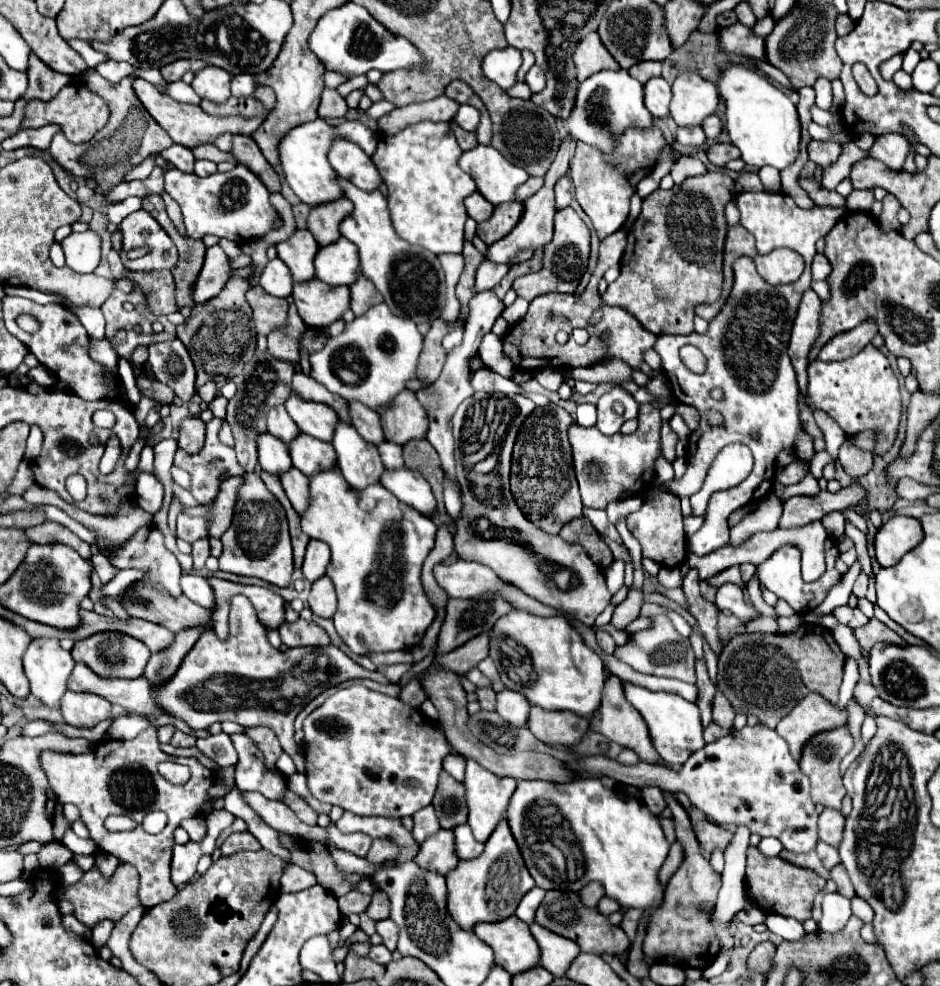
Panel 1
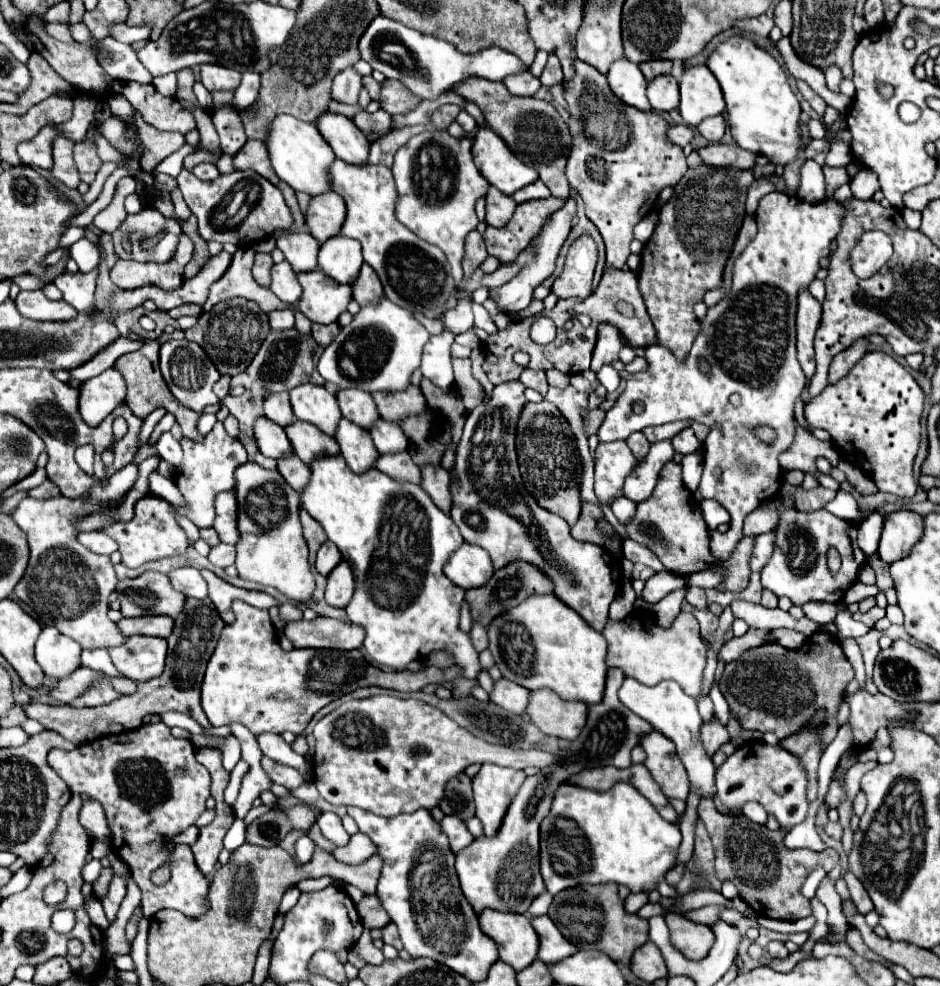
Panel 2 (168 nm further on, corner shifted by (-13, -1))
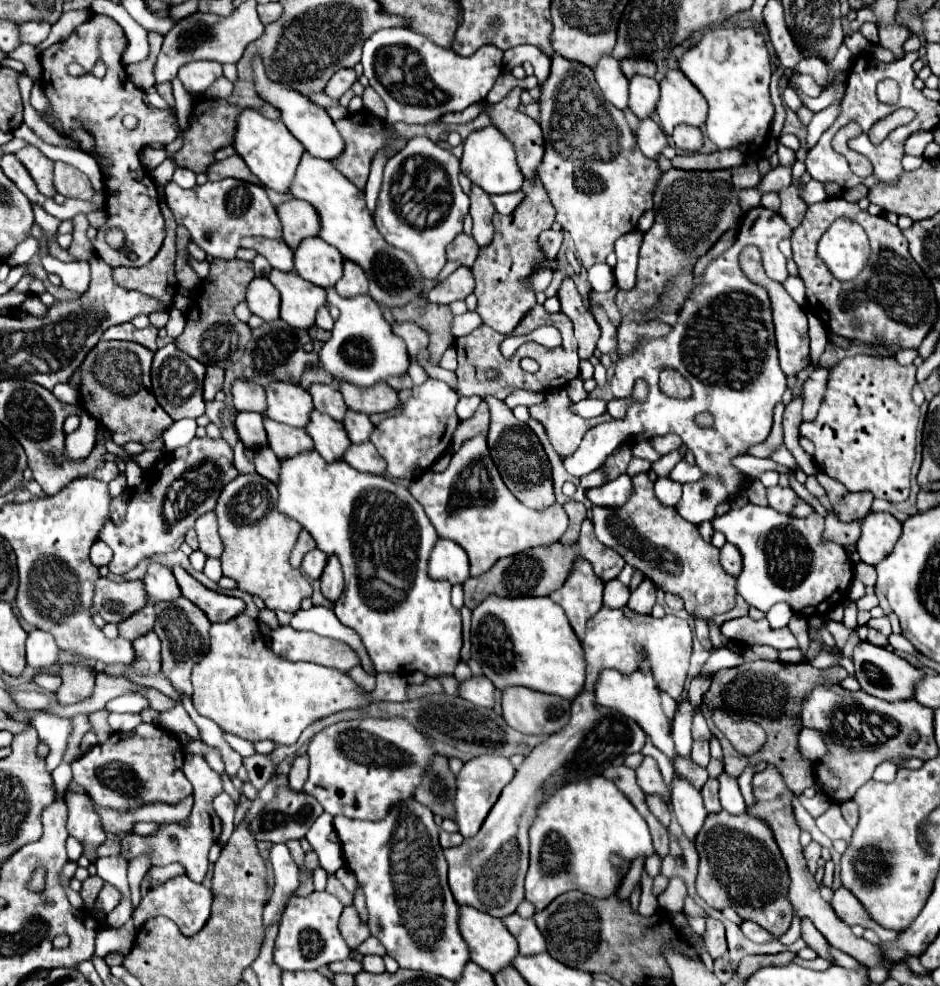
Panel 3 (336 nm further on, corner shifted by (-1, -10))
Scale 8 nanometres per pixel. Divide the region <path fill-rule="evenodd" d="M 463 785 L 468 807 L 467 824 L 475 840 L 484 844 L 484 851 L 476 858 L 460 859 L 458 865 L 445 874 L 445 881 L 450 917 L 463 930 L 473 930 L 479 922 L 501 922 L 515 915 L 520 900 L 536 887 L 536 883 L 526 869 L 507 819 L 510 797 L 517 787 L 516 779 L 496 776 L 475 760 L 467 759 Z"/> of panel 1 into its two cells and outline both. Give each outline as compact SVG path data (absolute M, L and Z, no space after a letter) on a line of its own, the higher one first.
M467 759L465 777L465 799L468 807L467 824L470 826L476 841L485 844L500 821L507 819L507 807L514 794L517 781L512 777L501 777L492 774L475 760Z
M508 819L498 823L498 826L484 844L484 851L478 857L469 860L460 859L458 865L445 874L445 881L449 892L447 894L448 912L450 917L463 930L473 930L474 926L479 922L501 922L506 918L510 918L510 916L515 915L516 907L520 904L520 900L524 898L524 895L536 887L532 875L526 869L521 850L512 835Z

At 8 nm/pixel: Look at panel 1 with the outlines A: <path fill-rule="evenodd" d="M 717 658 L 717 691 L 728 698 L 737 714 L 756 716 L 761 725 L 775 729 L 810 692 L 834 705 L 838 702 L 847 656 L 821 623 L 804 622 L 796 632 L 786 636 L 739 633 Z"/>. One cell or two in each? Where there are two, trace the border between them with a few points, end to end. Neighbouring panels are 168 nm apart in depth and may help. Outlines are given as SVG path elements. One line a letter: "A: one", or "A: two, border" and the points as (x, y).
A: one

